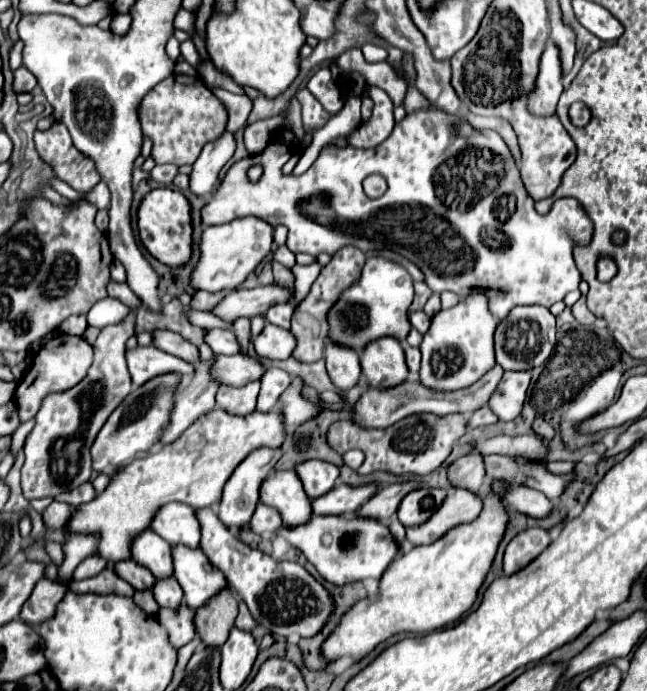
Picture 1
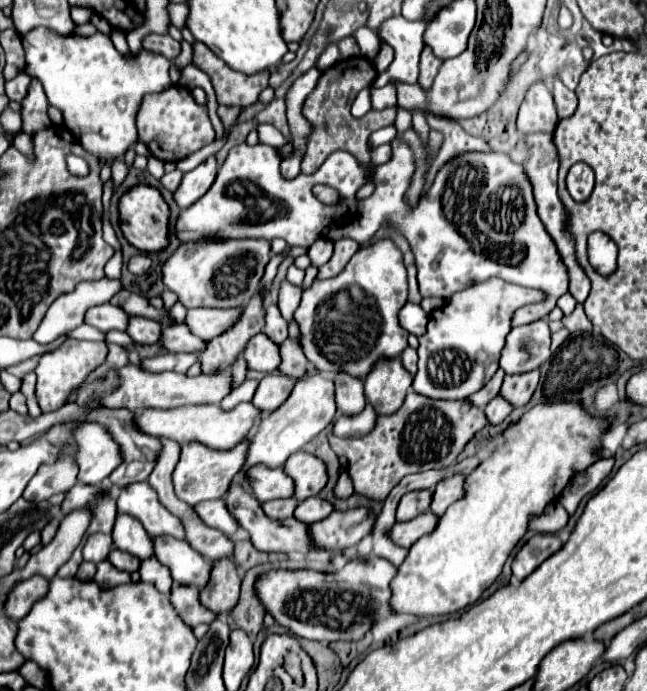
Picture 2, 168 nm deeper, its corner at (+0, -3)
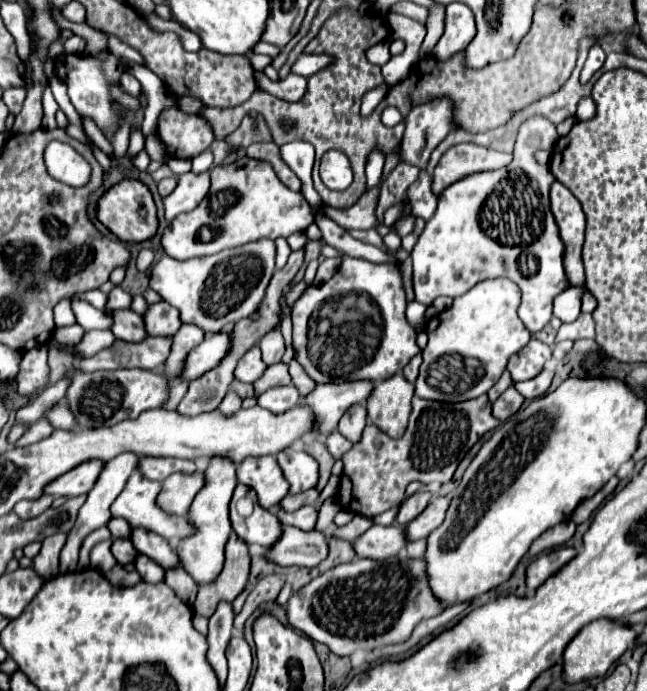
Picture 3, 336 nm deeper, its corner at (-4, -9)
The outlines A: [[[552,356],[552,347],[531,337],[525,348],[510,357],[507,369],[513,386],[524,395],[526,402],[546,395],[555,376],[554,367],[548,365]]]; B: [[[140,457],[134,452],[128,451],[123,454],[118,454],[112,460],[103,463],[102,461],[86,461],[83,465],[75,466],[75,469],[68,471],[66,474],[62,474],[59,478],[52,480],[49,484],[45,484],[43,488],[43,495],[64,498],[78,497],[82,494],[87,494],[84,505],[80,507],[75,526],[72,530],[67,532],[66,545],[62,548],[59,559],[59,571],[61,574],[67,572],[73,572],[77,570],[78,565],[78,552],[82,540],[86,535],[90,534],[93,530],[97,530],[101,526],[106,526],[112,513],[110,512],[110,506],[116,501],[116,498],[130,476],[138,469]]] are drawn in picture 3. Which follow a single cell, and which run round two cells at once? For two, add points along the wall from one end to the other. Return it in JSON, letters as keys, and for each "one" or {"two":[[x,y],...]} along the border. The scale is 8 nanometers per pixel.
{"A":{"two":[[548,365],[533,377],[513,383]]},"B":{"two":[[103,463],[99,475],[87,492],[87,495]]}}

